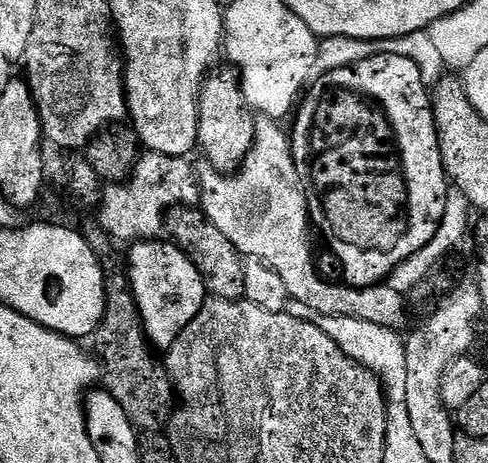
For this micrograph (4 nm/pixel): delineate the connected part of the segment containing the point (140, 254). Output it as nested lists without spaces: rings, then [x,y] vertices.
[[[139,241],[129,248],[128,270],[130,284],[146,326],[150,346],[159,352],[169,351],[176,337],[193,321],[196,313],[206,304],[208,292],[200,277],[198,267],[185,251],[173,242]]]

